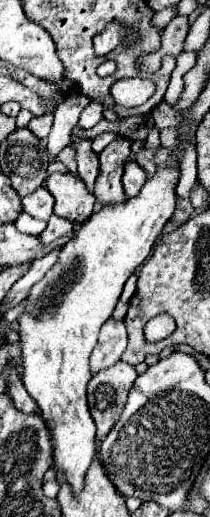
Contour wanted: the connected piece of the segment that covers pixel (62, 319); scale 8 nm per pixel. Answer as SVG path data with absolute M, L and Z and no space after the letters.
M176 128L178 146L170 150L176 166L160 164L140 194L120 204L100 206L86 222L74 228L72 240L62 248L58 264L34 284L20 324L24 358L24 388L36 400L52 436L52 468L64 474L72 494L82 492L84 478L94 462L100 442L86 404L86 386L92 378L88 356L98 340L100 326L110 318L128 276L148 258L166 222L174 214L174 188L180 180L180 162L190 142L184 128Z

